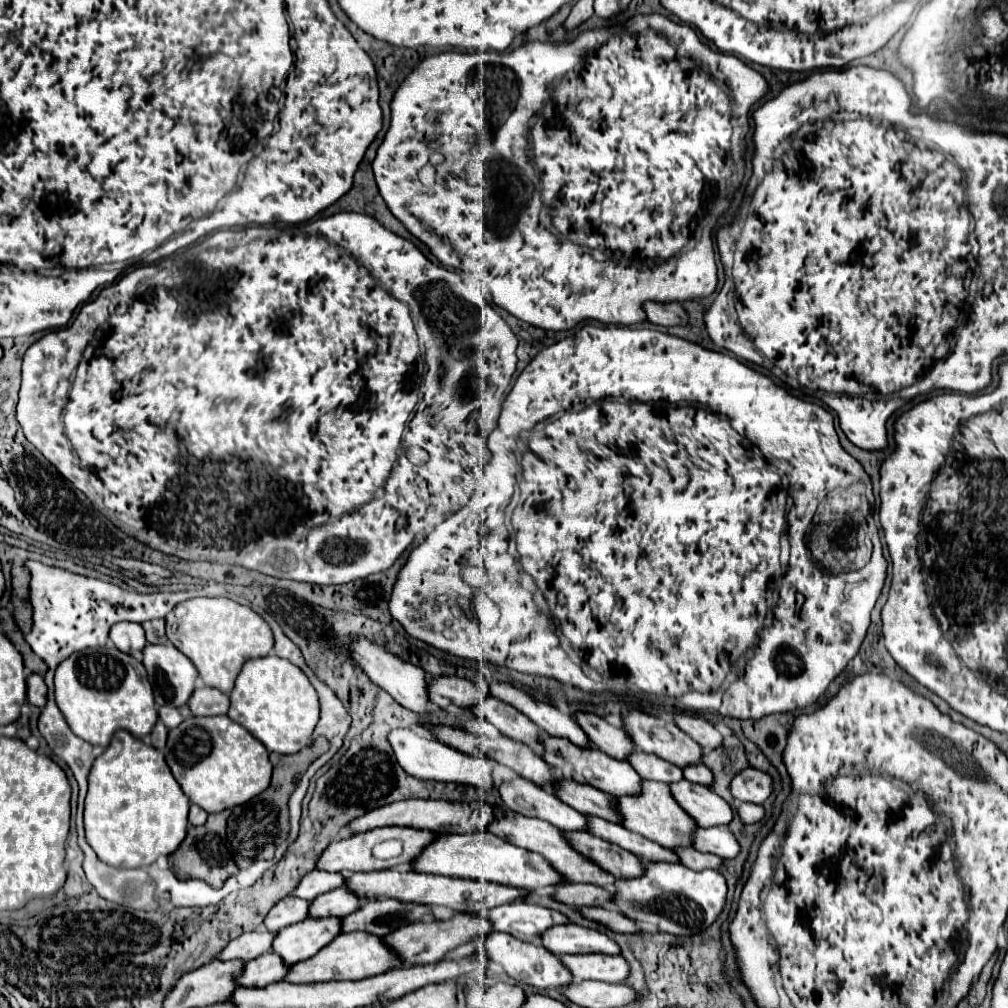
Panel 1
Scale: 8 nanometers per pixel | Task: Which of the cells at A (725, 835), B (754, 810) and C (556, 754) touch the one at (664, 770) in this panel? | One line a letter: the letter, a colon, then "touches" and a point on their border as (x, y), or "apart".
A: apart
B: apart
C: touches (634, 769)

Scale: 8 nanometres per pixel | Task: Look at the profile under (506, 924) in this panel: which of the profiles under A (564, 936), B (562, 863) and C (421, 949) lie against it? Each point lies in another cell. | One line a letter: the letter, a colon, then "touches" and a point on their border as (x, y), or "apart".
A: touches (552, 927)
B: apart
C: touches (490, 923)

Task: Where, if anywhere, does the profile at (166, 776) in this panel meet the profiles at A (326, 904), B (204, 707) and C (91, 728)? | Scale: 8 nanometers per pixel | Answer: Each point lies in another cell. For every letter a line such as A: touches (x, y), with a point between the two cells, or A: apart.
A: apart
B: apart
C: touches (127, 731)

